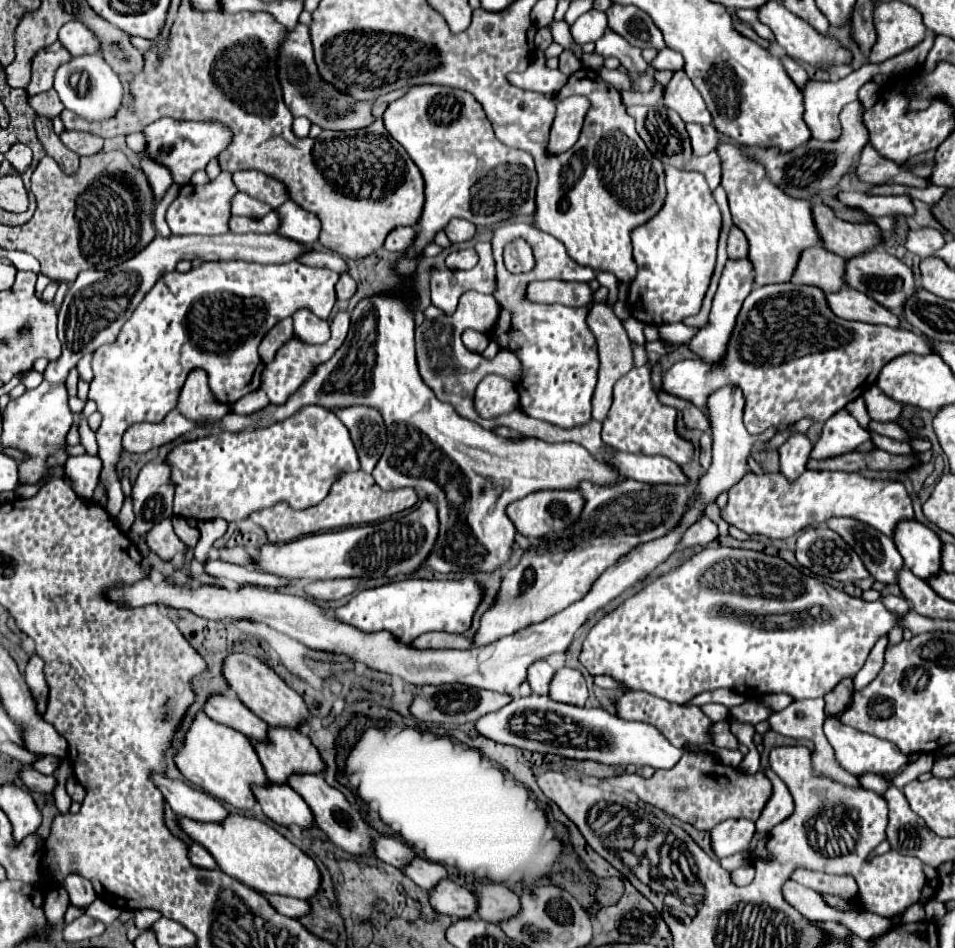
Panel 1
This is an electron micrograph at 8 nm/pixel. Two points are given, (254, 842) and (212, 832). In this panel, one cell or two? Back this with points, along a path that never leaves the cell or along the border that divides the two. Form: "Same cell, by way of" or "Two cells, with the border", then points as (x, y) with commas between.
Same cell, by way of (218, 834)

